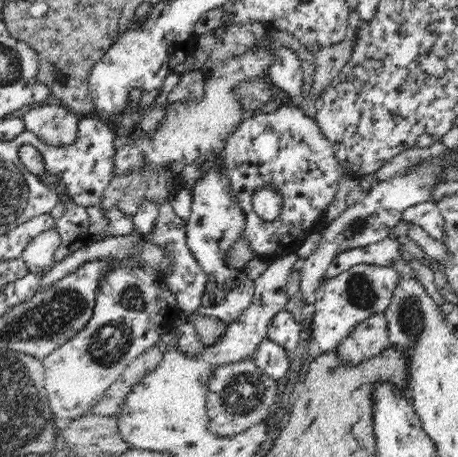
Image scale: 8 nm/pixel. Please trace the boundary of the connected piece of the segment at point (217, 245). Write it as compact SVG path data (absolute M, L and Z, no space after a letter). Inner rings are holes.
M210 167L209 171L196 183L196 186L190 189L193 193L193 201L190 216L184 220L186 244L196 261L200 264L200 267L208 275L208 286L206 286L206 290L201 298L201 305L196 315L210 316L228 324L233 322L242 314L243 310L246 310L252 304L255 289L254 282L246 275L244 269L230 269L225 264L226 253L228 253L232 244L240 239L240 234L244 230L244 211L232 201L228 177L225 176L224 172L218 173L216 167Z

